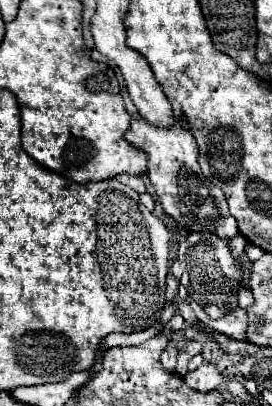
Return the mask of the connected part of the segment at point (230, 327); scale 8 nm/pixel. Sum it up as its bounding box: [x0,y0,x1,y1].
[188,296,248,341]

